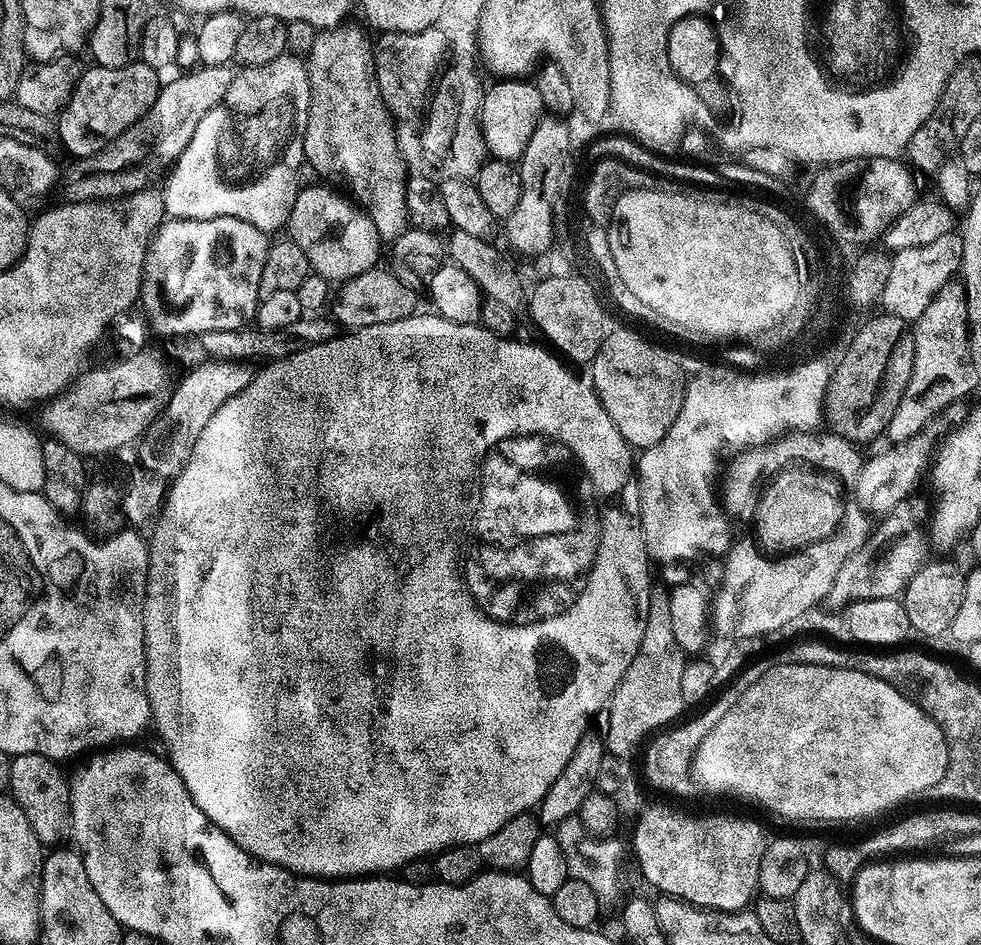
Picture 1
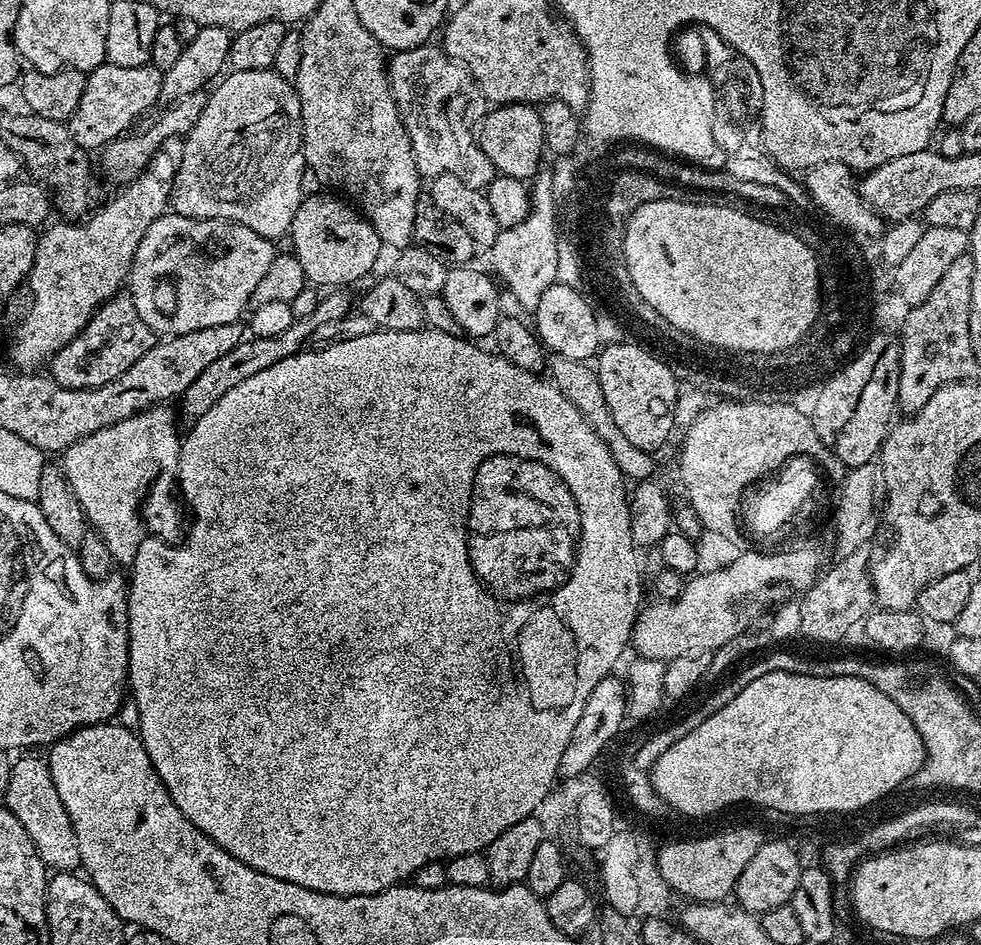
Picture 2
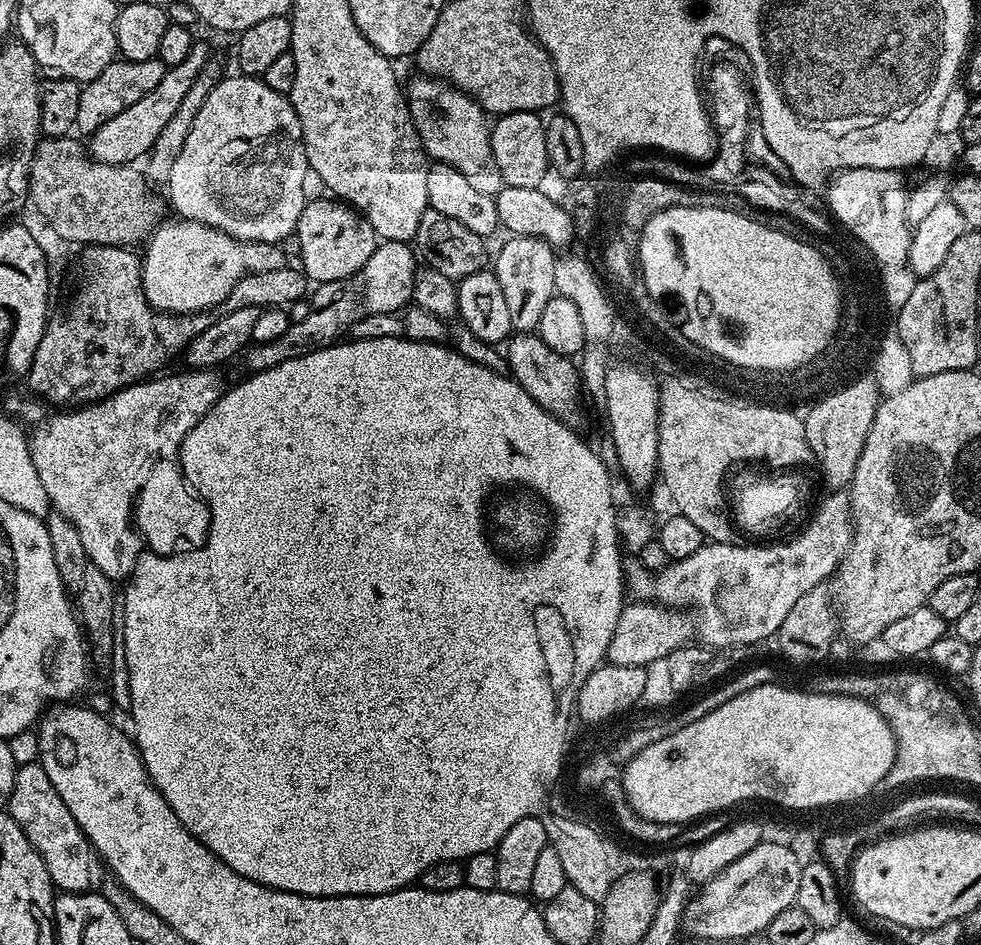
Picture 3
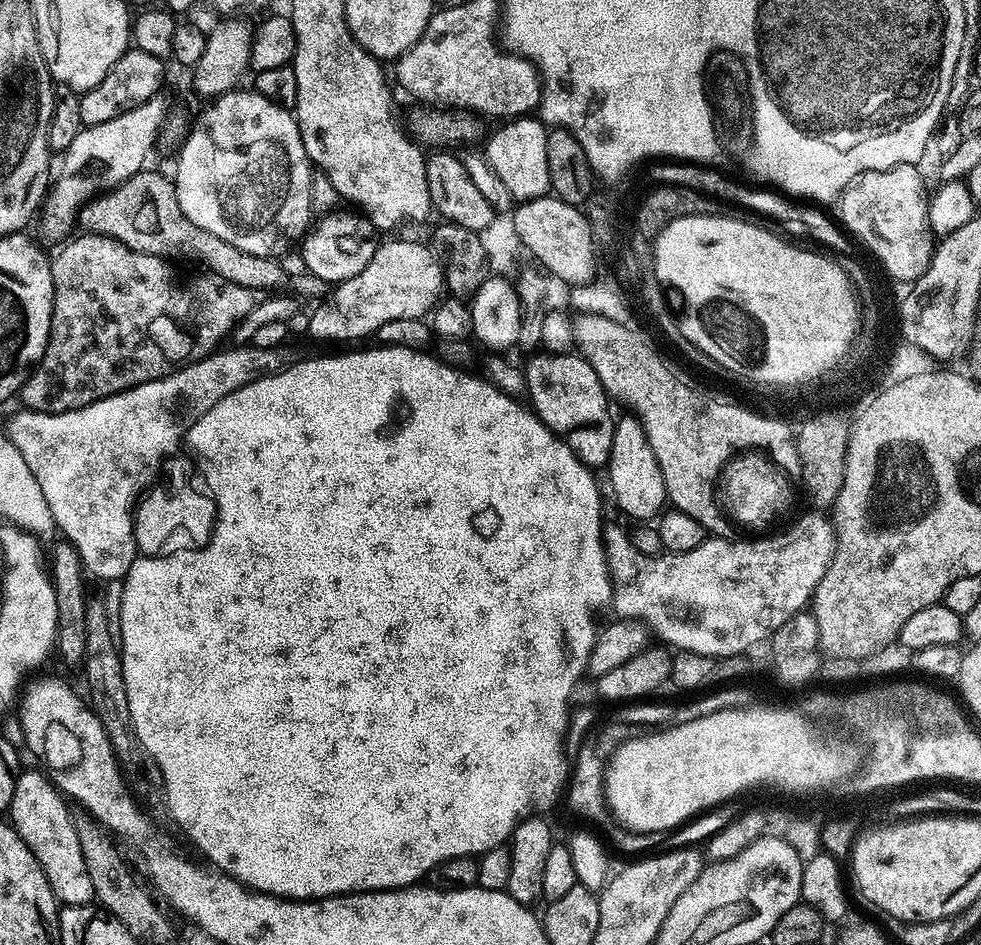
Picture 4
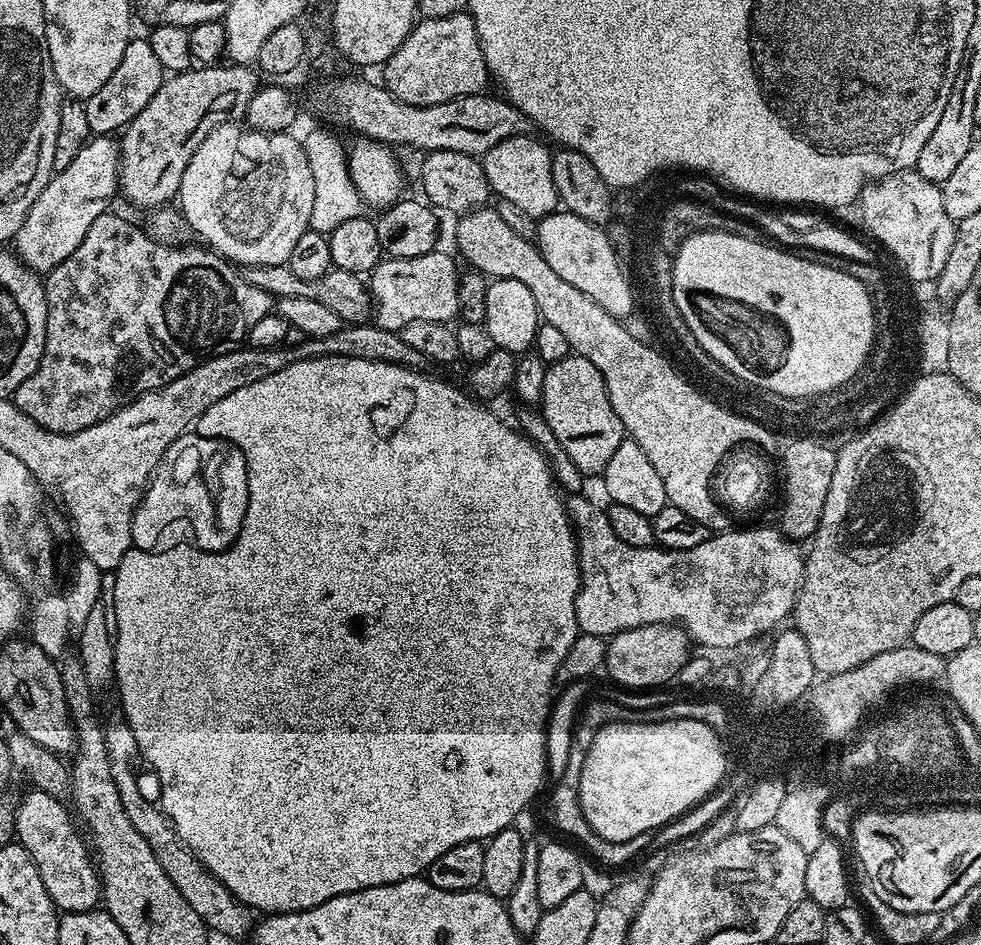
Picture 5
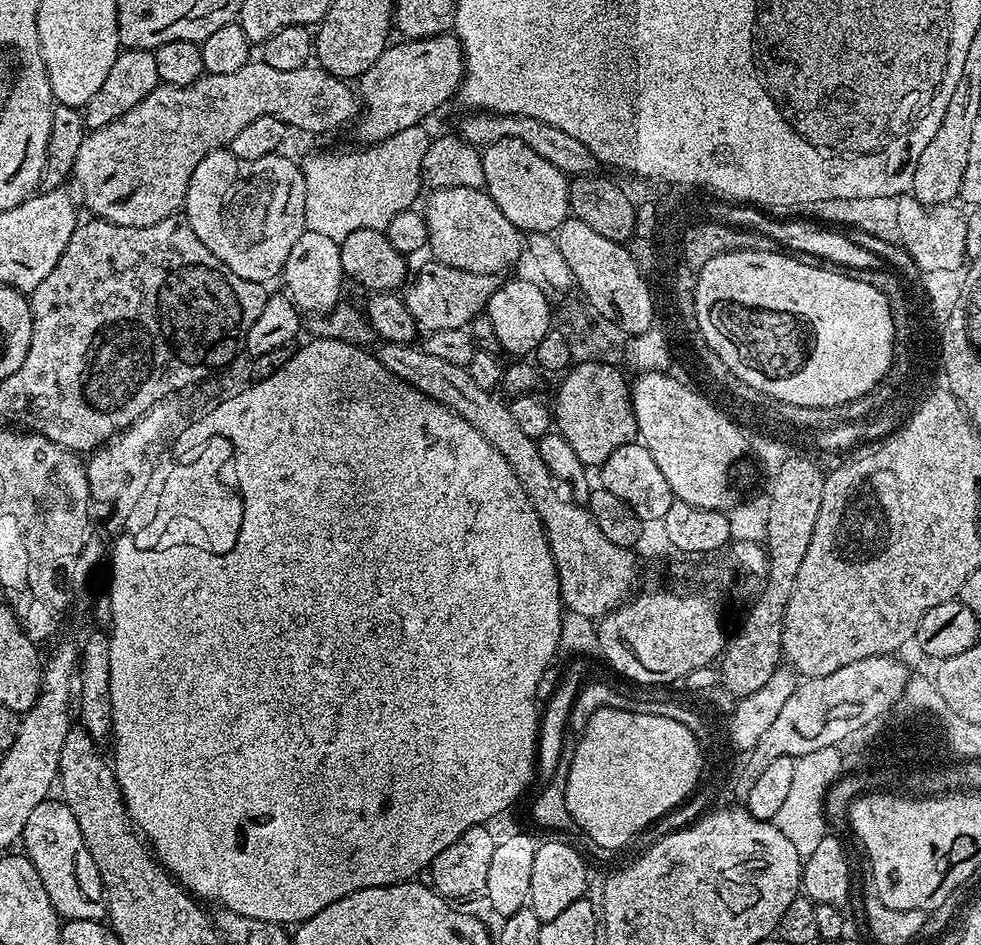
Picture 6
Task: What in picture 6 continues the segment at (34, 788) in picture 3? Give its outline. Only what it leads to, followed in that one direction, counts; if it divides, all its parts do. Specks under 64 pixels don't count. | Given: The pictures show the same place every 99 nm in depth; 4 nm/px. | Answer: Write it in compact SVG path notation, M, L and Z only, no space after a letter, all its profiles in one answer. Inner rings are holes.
M49 798L34 806L24 827L23 844L23 855L27 856L34 870L38 870L38 878L42 878L42 886L46 886L46 894L50 894L50 902L60 917L64 920L99 921L107 917L108 902L98 866L94 858L90 858L82 830L78 830L78 822L63 799Z

